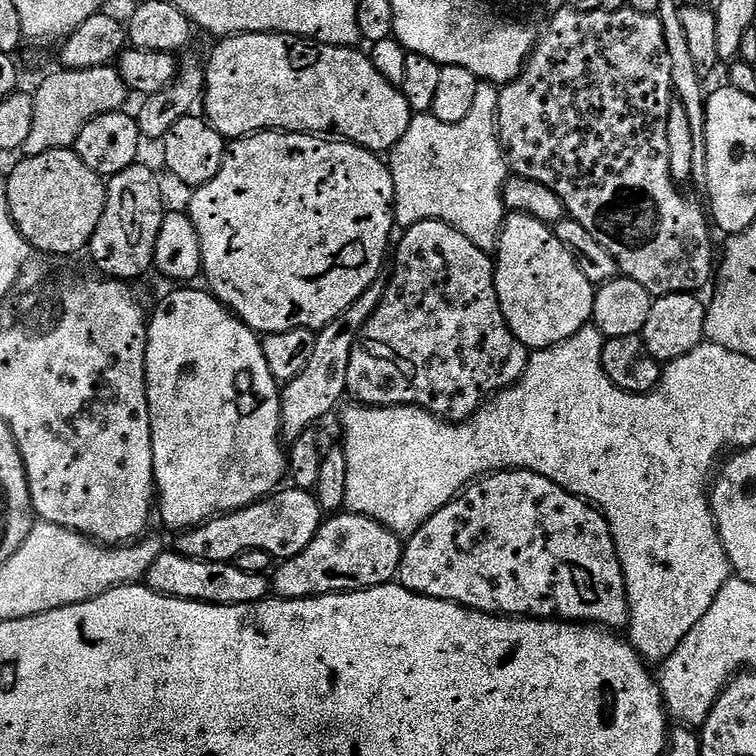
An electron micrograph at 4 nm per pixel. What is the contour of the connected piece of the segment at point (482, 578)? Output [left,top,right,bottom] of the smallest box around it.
[398,472,628,630]

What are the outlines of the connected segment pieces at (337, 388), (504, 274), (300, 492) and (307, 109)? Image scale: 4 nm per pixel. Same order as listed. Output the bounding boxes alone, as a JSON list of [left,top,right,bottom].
[[282,282,385,438],[494,214,596,350],[178,486,322,562],[202,32,414,154]]

